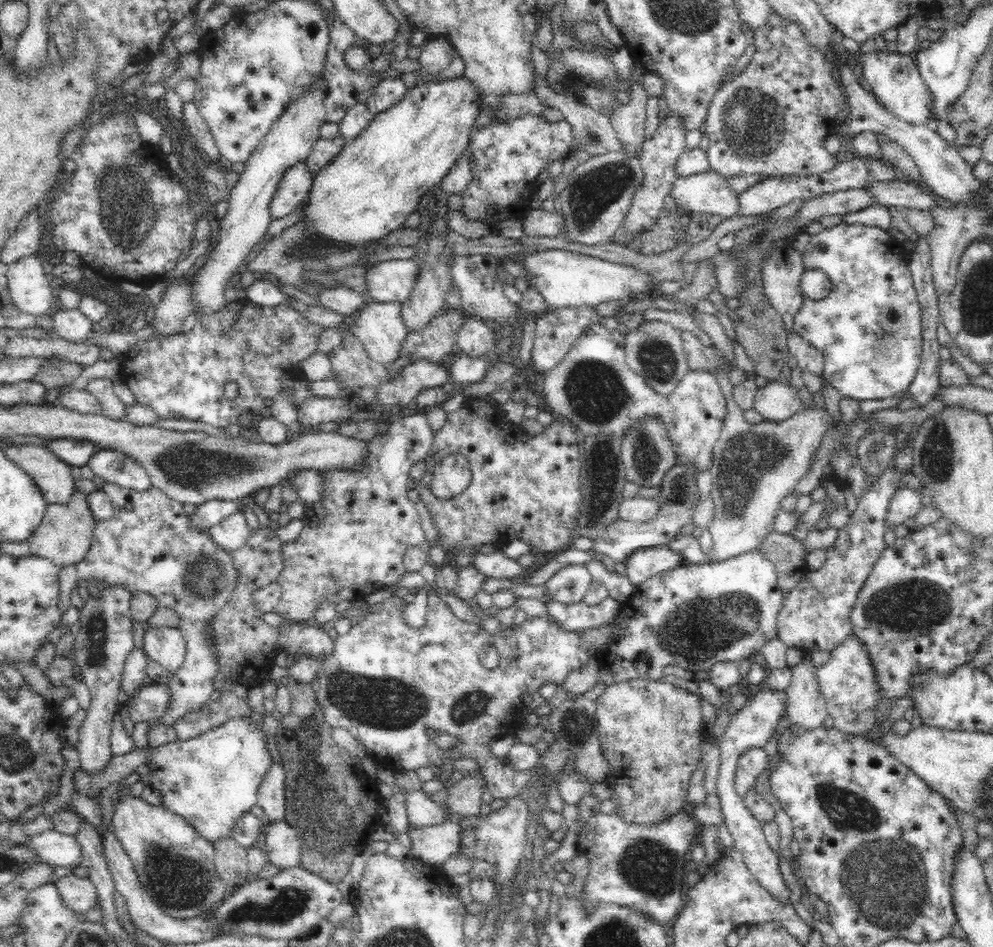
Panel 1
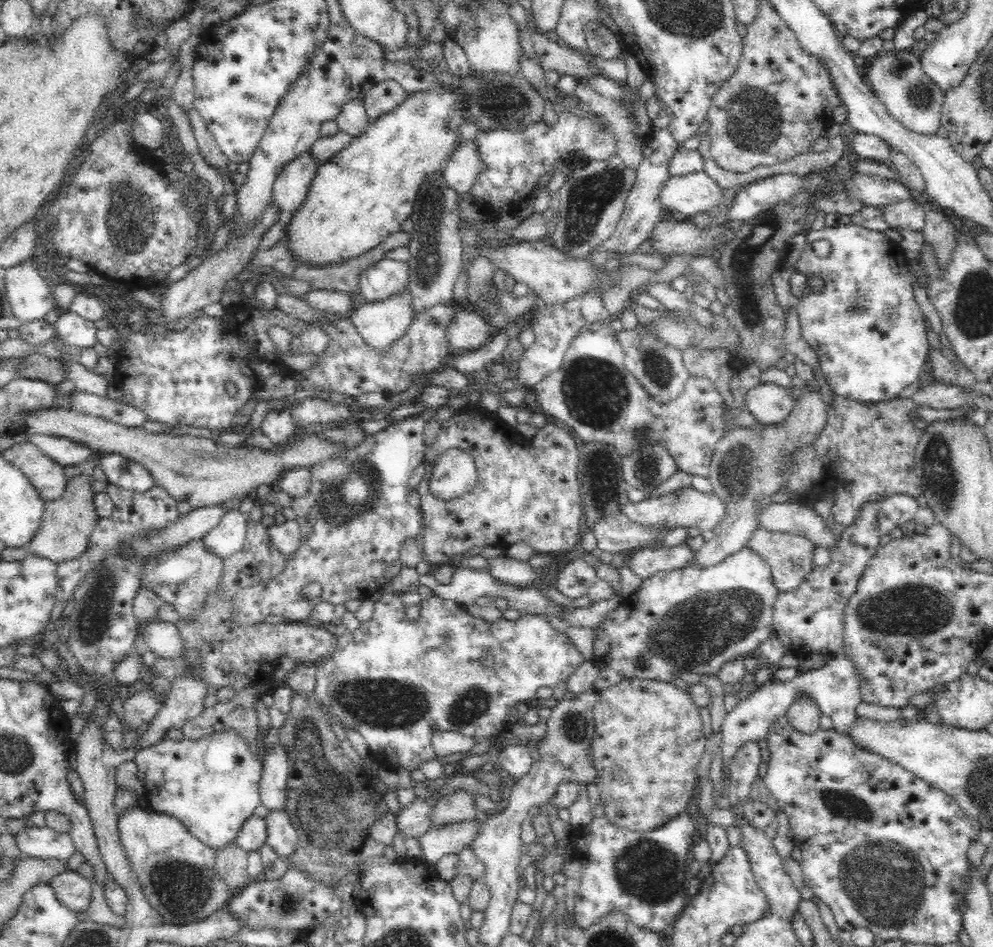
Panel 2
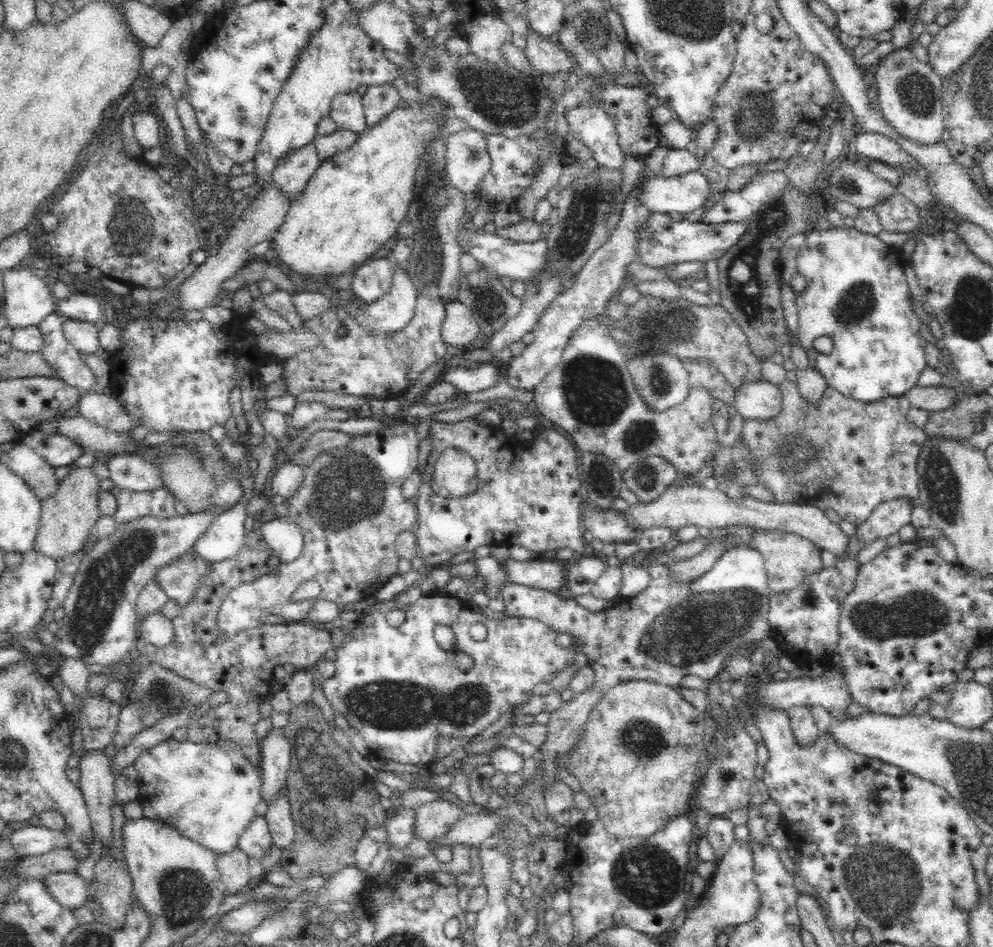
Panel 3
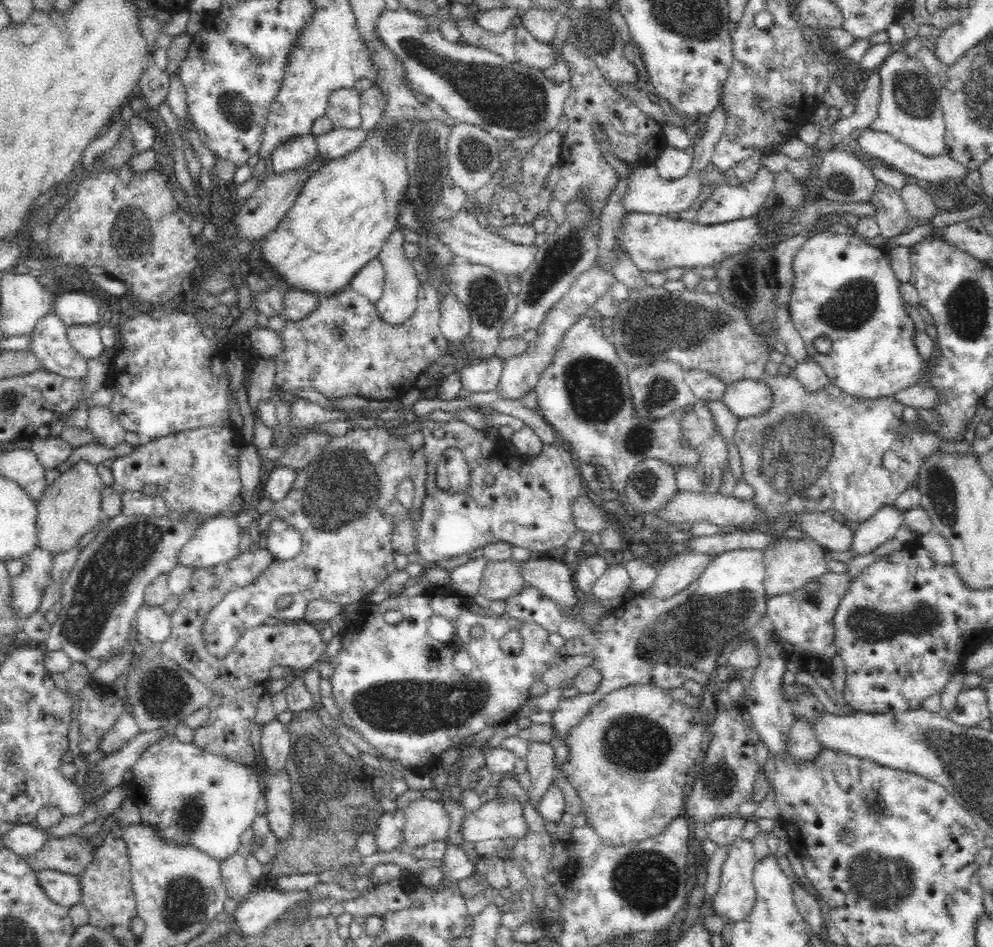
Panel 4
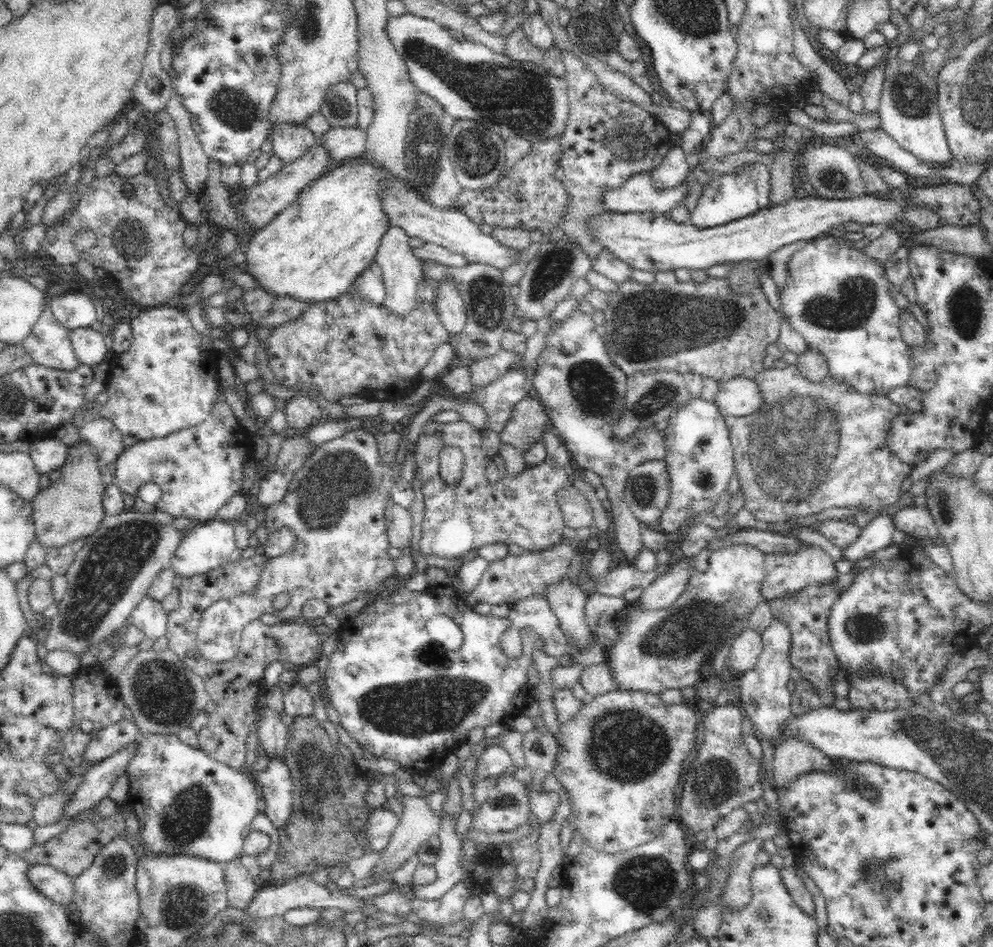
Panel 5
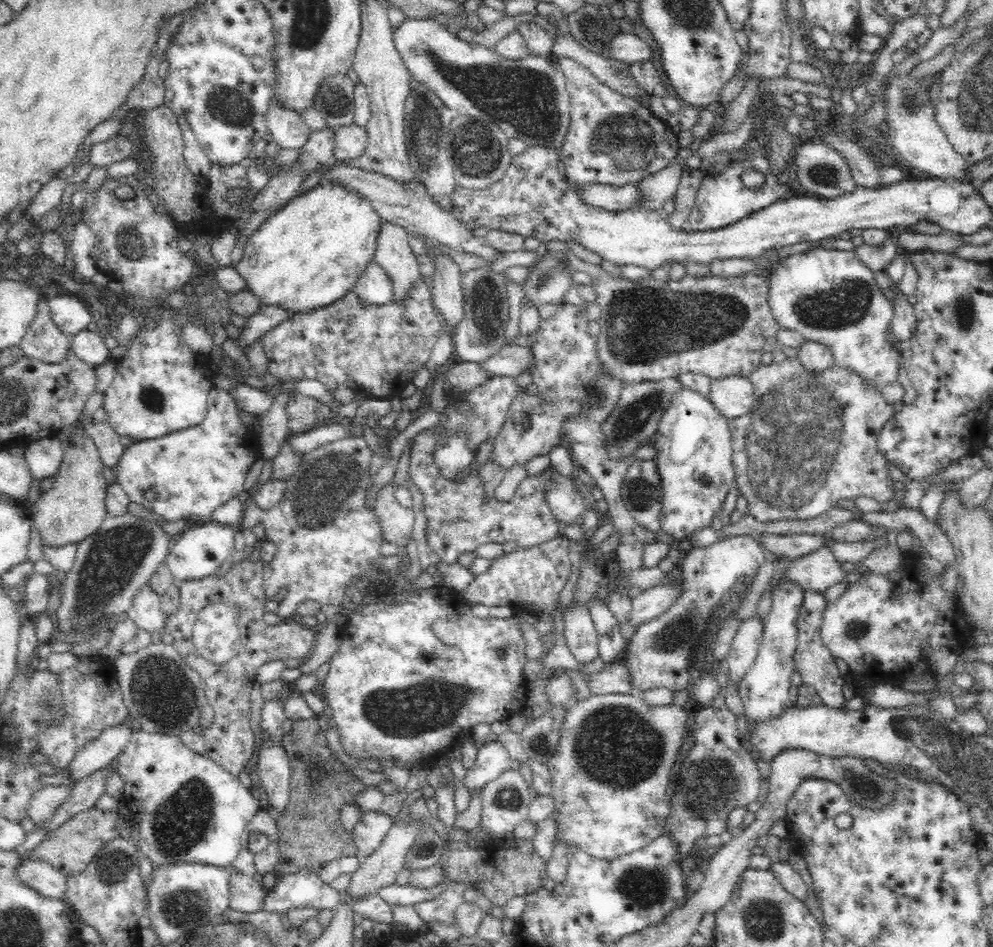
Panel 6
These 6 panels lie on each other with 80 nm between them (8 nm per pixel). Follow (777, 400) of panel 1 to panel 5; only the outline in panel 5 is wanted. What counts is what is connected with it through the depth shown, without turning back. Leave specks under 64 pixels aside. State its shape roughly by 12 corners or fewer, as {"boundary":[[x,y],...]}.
{"boundary":[[756,380],[720,382],[715,404],[731,420],[758,412]]}

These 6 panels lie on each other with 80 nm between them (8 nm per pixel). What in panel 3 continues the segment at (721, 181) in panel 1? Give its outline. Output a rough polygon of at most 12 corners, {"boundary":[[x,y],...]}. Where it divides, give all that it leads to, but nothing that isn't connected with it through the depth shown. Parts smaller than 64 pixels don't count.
{"boundary":[[699,170],[645,180],[641,202],[681,217],[710,206],[714,196]]}

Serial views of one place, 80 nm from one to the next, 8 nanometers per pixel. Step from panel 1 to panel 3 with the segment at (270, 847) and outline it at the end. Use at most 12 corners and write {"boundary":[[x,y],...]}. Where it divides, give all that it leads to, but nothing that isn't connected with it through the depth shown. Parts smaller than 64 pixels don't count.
{"boundary":[[287,791],[267,810],[273,845],[282,851],[296,840]]}

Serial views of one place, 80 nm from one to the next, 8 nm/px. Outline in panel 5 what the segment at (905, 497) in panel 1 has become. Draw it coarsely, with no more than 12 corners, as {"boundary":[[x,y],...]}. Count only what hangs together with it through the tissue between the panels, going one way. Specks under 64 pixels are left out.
{"boundary":[[874,516],[842,549],[849,561],[892,545],[893,516]]}

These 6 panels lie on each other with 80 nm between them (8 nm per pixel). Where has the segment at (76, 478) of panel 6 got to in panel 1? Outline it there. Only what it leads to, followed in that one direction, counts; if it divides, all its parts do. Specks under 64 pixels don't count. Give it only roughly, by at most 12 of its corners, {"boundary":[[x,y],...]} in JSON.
{"boundary":[[86,494],[48,504],[27,540],[59,569],[84,560],[96,523]]}

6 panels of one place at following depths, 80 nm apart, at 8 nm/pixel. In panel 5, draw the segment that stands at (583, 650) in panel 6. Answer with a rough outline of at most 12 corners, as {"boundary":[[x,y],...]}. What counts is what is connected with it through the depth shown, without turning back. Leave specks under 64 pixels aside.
{"boundary":[[566,572],[544,594],[562,631],[581,648],[594,636],[584,615],[586,592]]}

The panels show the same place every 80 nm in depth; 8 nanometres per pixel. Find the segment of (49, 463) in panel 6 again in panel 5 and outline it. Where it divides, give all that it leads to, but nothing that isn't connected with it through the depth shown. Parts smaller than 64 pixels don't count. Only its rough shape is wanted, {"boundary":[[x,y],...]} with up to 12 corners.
{"boundary":[[47,435],[31,443],[38,473],[49,474],[67,459],[69,446]]}

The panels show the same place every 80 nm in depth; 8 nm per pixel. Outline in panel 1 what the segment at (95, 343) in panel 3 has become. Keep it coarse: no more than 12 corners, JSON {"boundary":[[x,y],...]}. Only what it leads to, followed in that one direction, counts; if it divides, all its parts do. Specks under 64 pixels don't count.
{"boundary":[[61,307],[52,316],[58,337],[85,343],[92,321],[80,309]]}

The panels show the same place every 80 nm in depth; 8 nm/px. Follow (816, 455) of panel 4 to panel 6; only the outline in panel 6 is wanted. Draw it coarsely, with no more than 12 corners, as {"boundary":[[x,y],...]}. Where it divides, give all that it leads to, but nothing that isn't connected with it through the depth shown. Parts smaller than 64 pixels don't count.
{"boundary":[[838,366],[750,374],[729,420],[759,521],[895,497],[896,413]]}

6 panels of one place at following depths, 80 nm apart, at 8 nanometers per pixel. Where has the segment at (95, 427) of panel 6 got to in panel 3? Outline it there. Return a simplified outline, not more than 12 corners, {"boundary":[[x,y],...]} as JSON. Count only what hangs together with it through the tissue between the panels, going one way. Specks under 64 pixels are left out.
{"boundary":[[82,393],[79,414],[98,426],[129,432],[136,426],[113,394]]}

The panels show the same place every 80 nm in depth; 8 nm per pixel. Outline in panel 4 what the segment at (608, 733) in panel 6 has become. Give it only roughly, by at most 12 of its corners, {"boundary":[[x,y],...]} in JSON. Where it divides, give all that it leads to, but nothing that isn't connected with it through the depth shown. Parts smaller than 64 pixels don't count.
{"boundary":[[626,684],[562,772],[610,847],[662,833],[702,757],[700,710]]}

